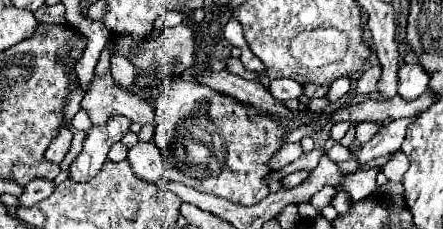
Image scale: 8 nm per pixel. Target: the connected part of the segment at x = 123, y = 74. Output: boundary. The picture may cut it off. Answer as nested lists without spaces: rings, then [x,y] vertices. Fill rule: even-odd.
[[[115,53],[111,55],[111,75],[121,87],[131,87],[135,83],[137,71],[131,65],[131,61],[127,61],[127,57],[123,57],[121,53]]]

